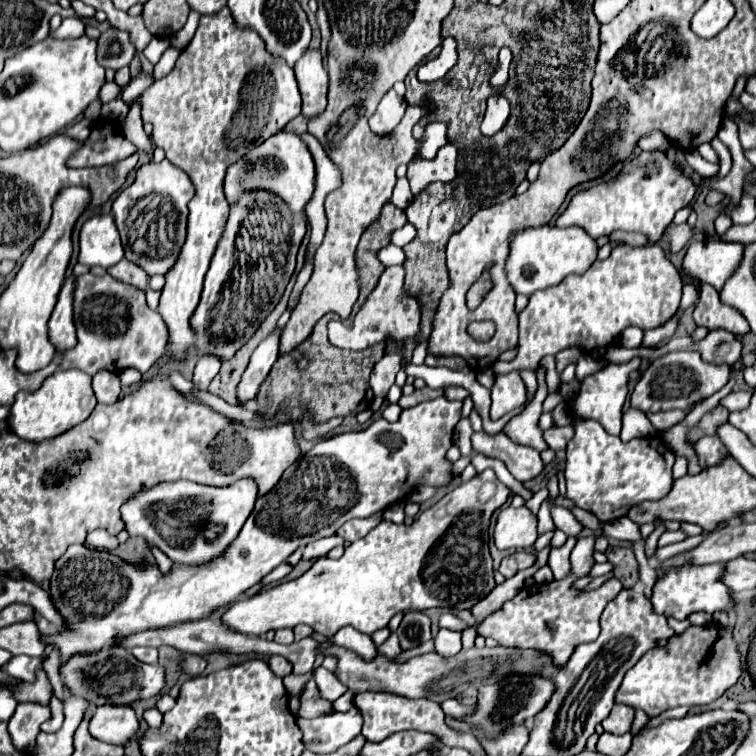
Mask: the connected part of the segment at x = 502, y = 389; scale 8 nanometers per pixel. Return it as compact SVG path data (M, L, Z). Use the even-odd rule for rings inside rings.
M519 372L495 376L495 382L491 386L491 400L493 400L493 404L491 404L493 420L497 420L503 414L525 404L525 384L523 384Z

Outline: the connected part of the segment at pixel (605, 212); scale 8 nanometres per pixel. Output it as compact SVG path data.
M639 152L629 164L625 164L625 170L615 180L575 194L571 204L557 218L557 226L579 226L595 240L603 236L597 240L599 246L605 246L609 242L607 236L615 230L641 232L647 236L647 242L653 244L659 242L675 212L691 202L693 194L693 182L667 160L665 152Z

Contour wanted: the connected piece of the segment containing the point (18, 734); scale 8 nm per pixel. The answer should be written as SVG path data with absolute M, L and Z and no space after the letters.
M21 702L15 708L15 714L9 720L9 734L17 750L31 752L35 738L41 732L39 726L51 718L51 710L39 702Z

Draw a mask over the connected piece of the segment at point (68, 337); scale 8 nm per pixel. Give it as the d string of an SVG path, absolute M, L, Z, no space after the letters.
M69 276L61 288L55 312L49 320L49 338L59 348L59 352L65 352L77 344L73 324L73 290L75 290L75 276Z

